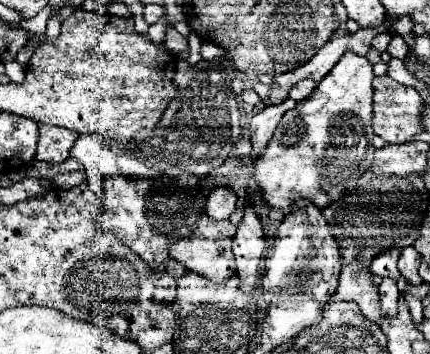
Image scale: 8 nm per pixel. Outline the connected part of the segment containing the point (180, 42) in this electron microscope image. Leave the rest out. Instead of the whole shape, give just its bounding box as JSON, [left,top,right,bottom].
[165,26,189,56]

